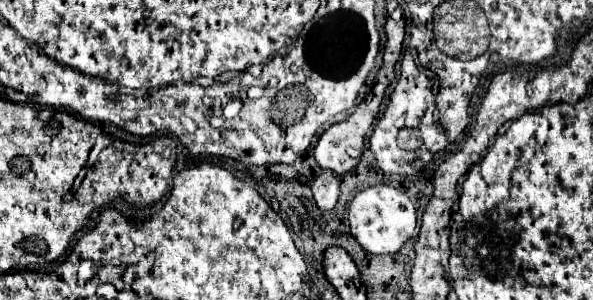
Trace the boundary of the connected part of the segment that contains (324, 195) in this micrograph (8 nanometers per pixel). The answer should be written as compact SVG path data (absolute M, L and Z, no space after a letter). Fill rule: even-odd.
M322 172L320 176L314 178L312 182L312 192L314 192L314 200L318 204L320 210L332 210L338 202L338 180L332 172Z

